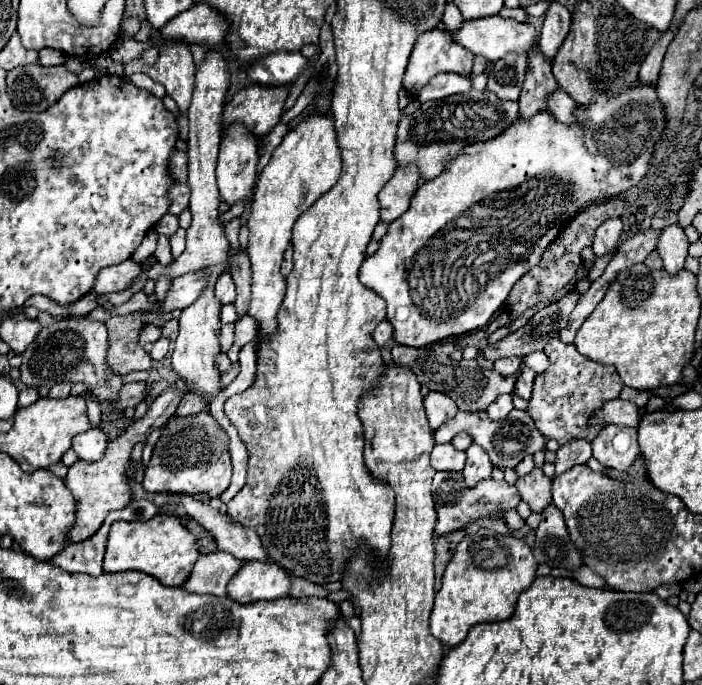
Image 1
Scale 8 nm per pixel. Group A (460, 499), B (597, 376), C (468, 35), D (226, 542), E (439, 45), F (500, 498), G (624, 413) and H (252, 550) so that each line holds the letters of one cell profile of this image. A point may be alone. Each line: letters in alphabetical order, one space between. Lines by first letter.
A F
B
C
D H
E
G

